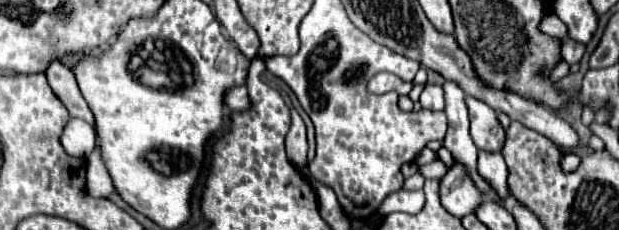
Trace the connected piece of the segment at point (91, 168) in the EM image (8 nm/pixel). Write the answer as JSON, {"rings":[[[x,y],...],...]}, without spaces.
{"rings":[[[95,146],[87,159],[86,191],[92,197],[113,198],[119,206],[125,206],[115,190],[111,188],[111,178],[107,176],[107,169],[103,164],[99,146]]]}

